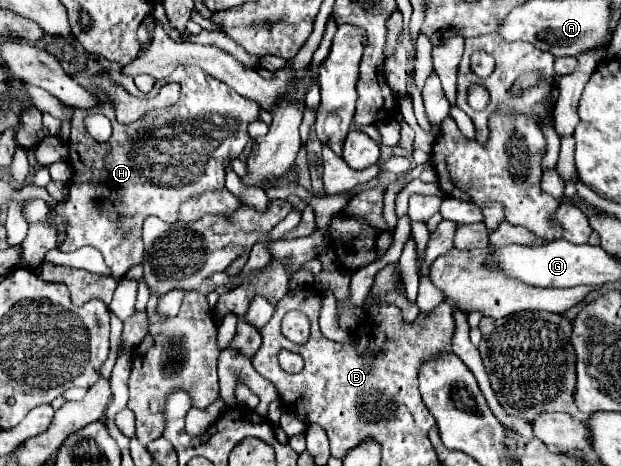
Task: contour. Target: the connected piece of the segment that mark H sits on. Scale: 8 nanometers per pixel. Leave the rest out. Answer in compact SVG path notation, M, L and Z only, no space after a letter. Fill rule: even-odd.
M180 67L178 75L180 75L178 85L182 89L178 103L162 111L152 111L144 119L130 125L120 125L116 121L112 105L106 99L104 99L104 105L100 107L96 105L94 109L88 109L88 111L74 109L70 157L68 157L70 165L74 167L74 177L70 179L68 197L56 203L54 207L58 215L64 215L70 221L70 227L64 241L58 245L58 249L64 253L70 253L84 245L96 247L104 255L104 261L112 269L112 277L116 281L120 281L132 265L138 265L142 261L144 219L150 215L156 215L166 223L176 223L178 207L184 199L206 189L220 189L224 185L224 167L230 163L232 157L238 157L238 153L242 153L250 141L248 123L254 123L260 119L260 111L262 111L260 105L238 95L234 89L228 89L228 85L204 73L202 69ZM88 113L102 113L112 121L112 135L106 143L98 143L86 133L84 119L88 117ZM94 197L100 197L100 205L104 213L98 211Z

